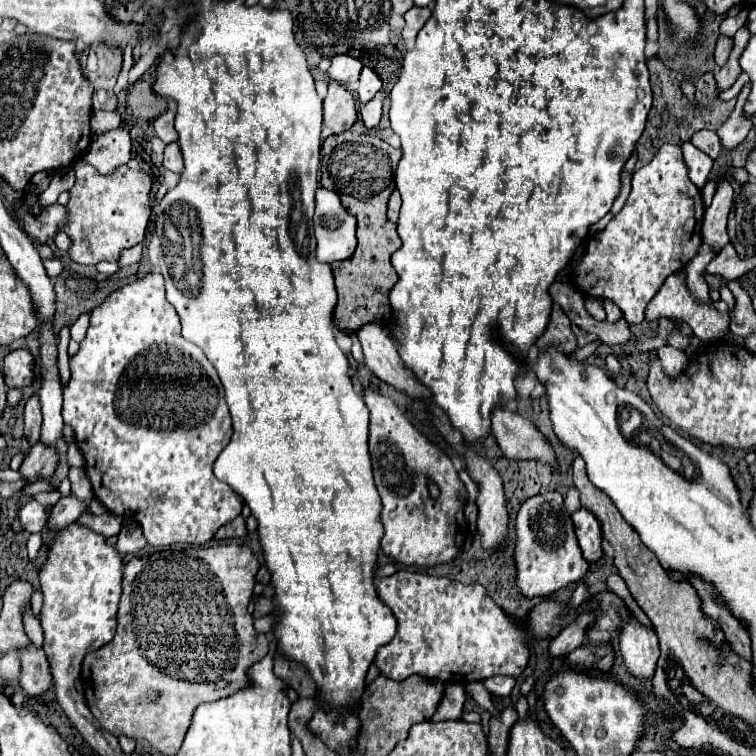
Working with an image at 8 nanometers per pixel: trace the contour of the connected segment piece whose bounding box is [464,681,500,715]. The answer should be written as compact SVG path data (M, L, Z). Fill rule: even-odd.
M472 681L467 683L465 691L472 697L475 702L482 702L485 709L490 709L492 715L500 715L500 707L491 702L491 694L485 689L483 681Z

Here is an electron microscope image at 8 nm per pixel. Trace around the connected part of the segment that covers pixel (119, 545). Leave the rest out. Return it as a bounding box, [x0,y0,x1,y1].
[114,521,146,555]

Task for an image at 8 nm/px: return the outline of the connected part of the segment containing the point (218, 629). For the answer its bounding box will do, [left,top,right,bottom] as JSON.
[80,545,270,755]

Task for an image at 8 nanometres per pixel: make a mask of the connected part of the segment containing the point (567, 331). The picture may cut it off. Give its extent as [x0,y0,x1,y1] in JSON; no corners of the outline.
[536,303,576,355]

